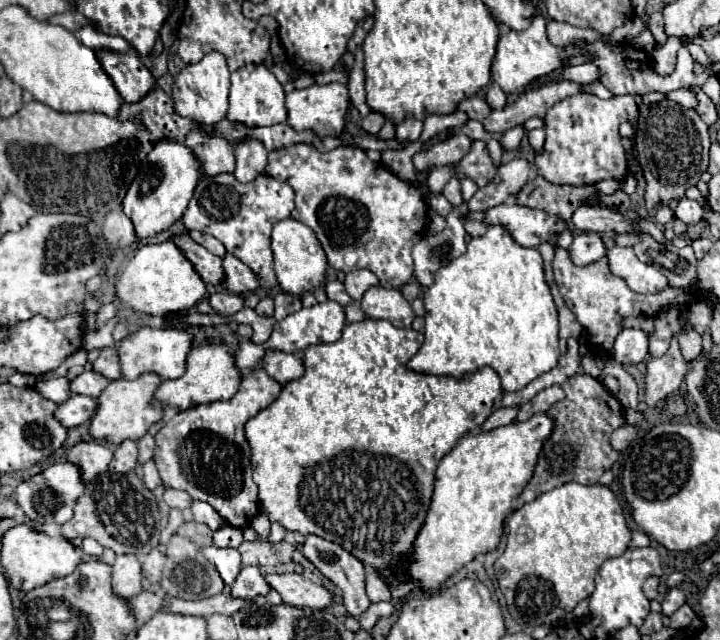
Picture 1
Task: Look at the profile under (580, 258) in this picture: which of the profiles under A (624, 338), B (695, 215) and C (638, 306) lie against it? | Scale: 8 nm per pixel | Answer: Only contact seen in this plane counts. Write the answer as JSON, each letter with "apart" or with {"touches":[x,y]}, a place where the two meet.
{"A":"apart","B":"apart","C":{"touches":[584,264]}}

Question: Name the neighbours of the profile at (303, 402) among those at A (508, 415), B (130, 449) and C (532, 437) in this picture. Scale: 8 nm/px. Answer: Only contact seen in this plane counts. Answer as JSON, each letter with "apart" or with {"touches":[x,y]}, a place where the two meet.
{"A":{"touches":[486,419]},"B":"apart","C":{"touches":[428,509]}}

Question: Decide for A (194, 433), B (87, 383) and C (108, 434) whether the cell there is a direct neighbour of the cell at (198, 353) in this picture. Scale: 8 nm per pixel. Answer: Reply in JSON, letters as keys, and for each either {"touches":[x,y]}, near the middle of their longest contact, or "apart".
{"A":{"touches":[218,400]},"B":"apart","C":{"touches":[156,397]}}

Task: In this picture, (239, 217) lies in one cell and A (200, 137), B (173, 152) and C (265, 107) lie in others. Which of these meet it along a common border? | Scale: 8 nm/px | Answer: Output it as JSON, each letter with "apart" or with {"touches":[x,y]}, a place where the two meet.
{"A":{"touches":[218,174]},"B":{"touches":[191,197]},"C":"apart"}

